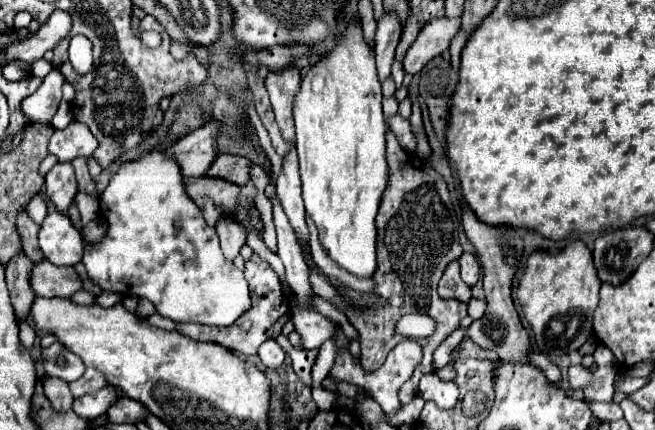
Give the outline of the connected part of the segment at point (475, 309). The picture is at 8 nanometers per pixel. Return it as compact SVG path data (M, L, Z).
M472 297L467 303L467 313L472 319L480 319L484 315L484 309L486 309L486 303L480 299Z

